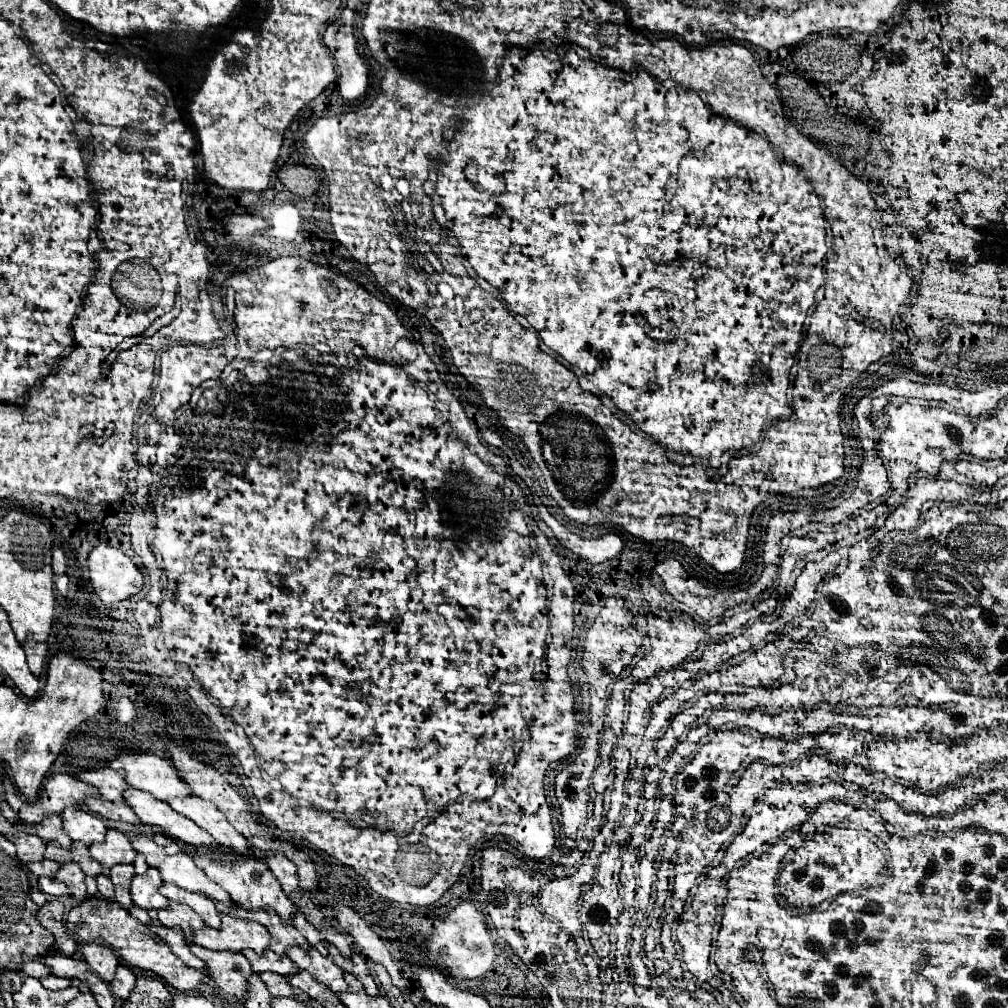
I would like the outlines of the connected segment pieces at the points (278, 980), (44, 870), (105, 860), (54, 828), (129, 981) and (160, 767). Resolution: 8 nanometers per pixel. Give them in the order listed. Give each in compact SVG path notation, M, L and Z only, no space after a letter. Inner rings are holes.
M261 973L259 977L265 981L265 985L267 985L267 989L271 991L273 997L295 997L295 989L287 983L287 979L283 975L279 975L279 973Z
M41 861L41 863L29 863L29 869L39 875L39 877L55 877L57 869L61 865L59 863L53 863L53 861Z
M117 829L107 831L107 839L103 843L89 845L91 857L99 861L103 867L115 867L119 863L133 863L137 851L131 847L131 841L125 833Z
M45 817L45 821L41 821L37 827L37 835L43 841L57 841L61 847L71 847L71 839L65 835L63 831L63 821L61 817Z
M119 965L117 967L117 973L115 973L115 979L109 983L109 987L113 989L113 993L119 997L119 999L129 999L129 995L133 993L135 989L135 983L137 983L137 977L135 973L125 967L125 965Z
M153 753L119 755L115 761L109 763L109 767L125 771L125 779L131 787L141 789L159 801L193 797L189 785L177 775L173 765Z

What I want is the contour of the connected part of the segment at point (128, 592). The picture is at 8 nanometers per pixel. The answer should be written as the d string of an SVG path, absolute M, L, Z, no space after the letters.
M105 543L89 553L89 573L91 585L103 601L121 601L143 589L143 575L135 563L123 551Z

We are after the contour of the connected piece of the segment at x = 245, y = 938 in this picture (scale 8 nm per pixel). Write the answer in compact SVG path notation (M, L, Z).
M221 913L221 921L223 921L221 929L203 927L195 931L193 943L213 951L253 949L257 955L263 955L269 949L271 935L263 925L253 921L243 921L229 913Z

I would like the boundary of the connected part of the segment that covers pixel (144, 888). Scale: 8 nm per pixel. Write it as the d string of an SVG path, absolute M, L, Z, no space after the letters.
M149 867L147 873L135 875L131 881L131 899L141 909L165 909L169 901L159 893L159 887L163 885L159 871Z

